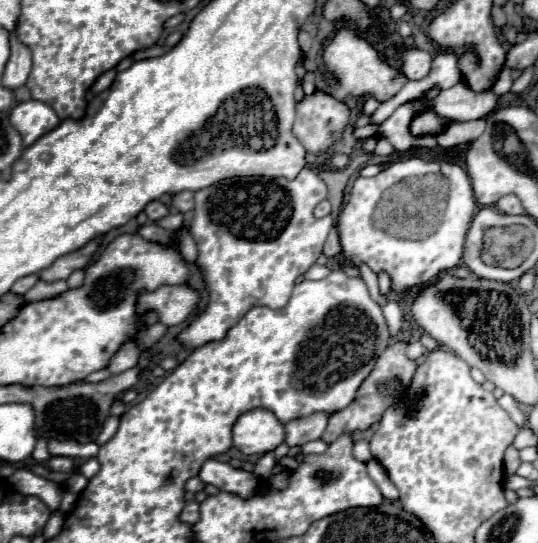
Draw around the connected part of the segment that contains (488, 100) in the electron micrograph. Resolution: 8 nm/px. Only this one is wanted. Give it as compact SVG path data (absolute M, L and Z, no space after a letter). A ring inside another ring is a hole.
M456 84L430 100L414 102L414 114L432 108L440 118L448 118L452 122L468 122L488 116L496 108L496 100L498 98L492 90L472 92L466 84Z

